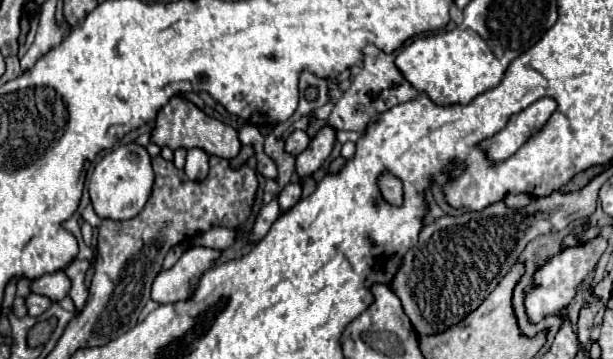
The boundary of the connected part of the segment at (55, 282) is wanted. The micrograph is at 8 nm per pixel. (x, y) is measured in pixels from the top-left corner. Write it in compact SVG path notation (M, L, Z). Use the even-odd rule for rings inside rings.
M55 271L55 273L49 273L49 275L35 279L31 285L31 291L45 295L51 301L61 301L71 291L71 279L65 275L65 271Z

